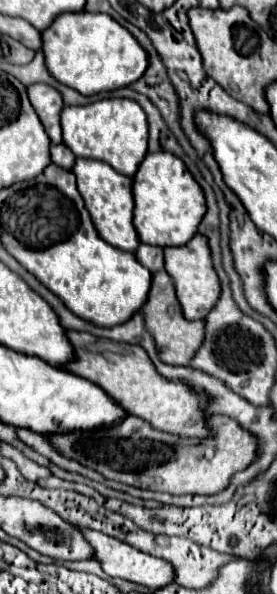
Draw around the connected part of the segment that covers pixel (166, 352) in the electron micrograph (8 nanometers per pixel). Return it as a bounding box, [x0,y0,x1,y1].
[142,272,204,366]

